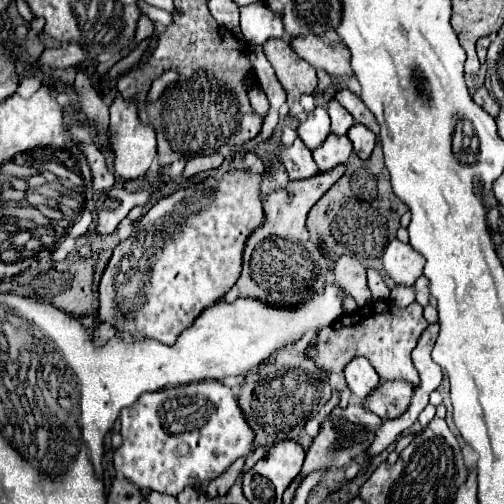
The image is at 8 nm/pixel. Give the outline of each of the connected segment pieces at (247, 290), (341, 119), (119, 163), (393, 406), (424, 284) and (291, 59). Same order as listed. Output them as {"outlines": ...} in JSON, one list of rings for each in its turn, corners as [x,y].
{"outlines":[[[[340,164],[332,172],[320,172],[320,174],[312,176],[312,178],[290,182],[286,188],[274,190],[274,192],[264,196],[266,220],[248,238],[248,244],[244,248],[242,276],[240,276],[240,280],[232,286],[232,290],[226,296],[232,296],[232,294],[236,294],[236,296],[256,296],[256,298],[268,300],[272,304],[296,304],[296,300],[304,300],[304,296],[308,296],[308,292],[312,292],[314,288],[316,290],[324,288],[324,274],[330,268],[330,260],[326,258],[322,248],[310,240],[308,230],[306,230],[306,214],[328,192],[328,188],[332,188],[344,176],[344,170],[346,170],[346,166]]],[[[332,100],[328,104],[328,114],[330,114],[330,120],[332,120],[332,134],[336,134],[336,136],[348,134],[350,126],[354,124],[352,114],[348,110],[344,110],[344,106],[336,100]]],[[[120,94],[110,106],[110,144],[114,152],[114,170],[124,180],[138,180],[146,176],[154,156],[156,156],[156,134],[152,126],[146,126],[138,120],[136,104],[126,102]]],[[[404,380],[382,382],[366,400],[364,406],[378,414],[382,420],[392,420],[394,416],[402,416],[408,410],[414,388]]],[[[422,275],[414,285],[416,302],[422,307],[426,307],[429,304],[430,293],[429,293],[429,281]]],[[[270,38],[264,42],[264,52],[282,84],[282,88],[288,94],[288,106],[290,116],[300,116],[304,110],[300,106],[300,96],[310,94],[318,86],[318,76],[312,64],[304,62],[294,48],[282,40],[282,38]]]]}

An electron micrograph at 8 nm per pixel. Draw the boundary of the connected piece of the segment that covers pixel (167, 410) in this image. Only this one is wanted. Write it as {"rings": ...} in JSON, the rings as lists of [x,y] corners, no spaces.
{"rings":[[[218,380],[192,382],[140,396],[120,414],[122,446],[114,450],[114,468],[144,490],[176,496],[186,486],[218,478],[232,462],[254,450],[256,432],[248,424],[238,396]]]}

